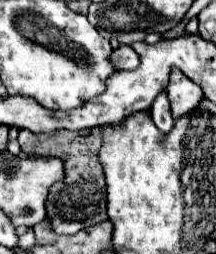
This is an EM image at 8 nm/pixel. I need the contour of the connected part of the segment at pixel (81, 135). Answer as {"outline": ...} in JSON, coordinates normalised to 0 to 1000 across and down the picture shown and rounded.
{"outline":[[[472,500],[380,508],[380,516],[250,516],[157,531],[130,508],[93,508],[83,563],[111,602],[222,602],[278,618],[296,634],[296,713],[269,713],[222,752],[213,846],[241,886],[241,909],[269,925],[352,917],[389,894],[491,870],[491,713],[472,681],[472,650],[454,634],[454,594],[472,579]]]}

